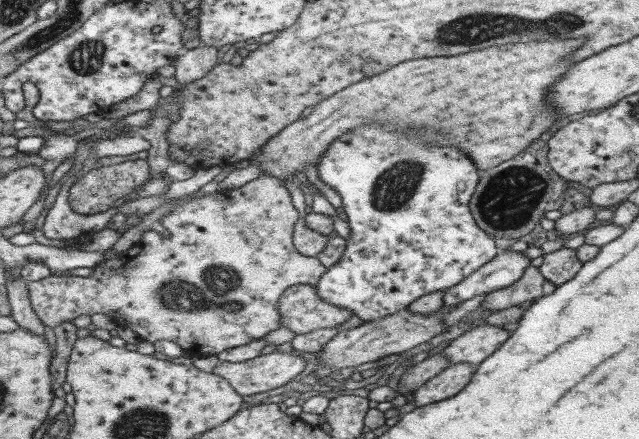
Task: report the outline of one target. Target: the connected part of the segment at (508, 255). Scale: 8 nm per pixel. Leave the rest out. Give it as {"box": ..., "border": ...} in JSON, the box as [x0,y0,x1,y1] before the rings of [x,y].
{"box":[442,251,530,304],"border":[[[499,251],[492,260],[474,270],[460,283],[448,288],[442,304],[460,304],[476,295],[508,287],[522,277],[522,273],[530,267],[530,258],[520,251]]]}

